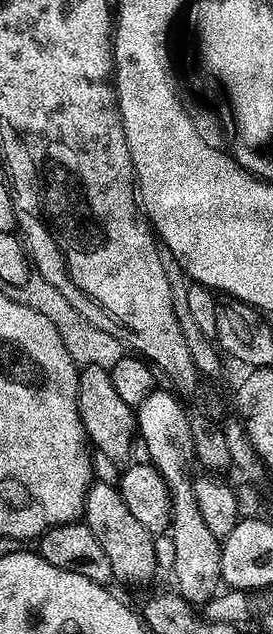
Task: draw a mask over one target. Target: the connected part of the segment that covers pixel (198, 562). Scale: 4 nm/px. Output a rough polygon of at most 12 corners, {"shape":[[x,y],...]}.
{"shape":[[178,395],[137,406],[146,459],[171,495],[174,587],[202,606],[220,591],[220,537],[191,485],[195,443]]}

